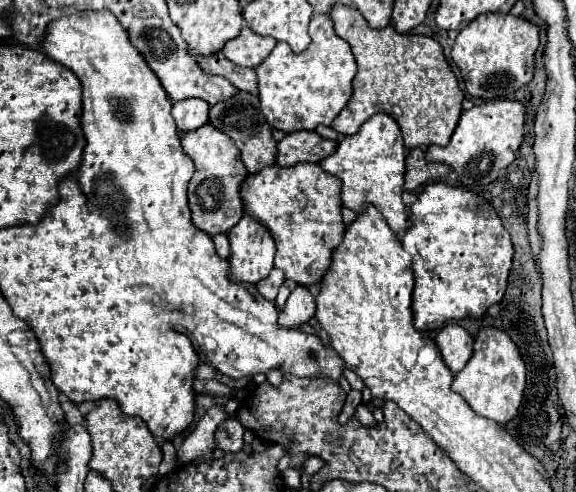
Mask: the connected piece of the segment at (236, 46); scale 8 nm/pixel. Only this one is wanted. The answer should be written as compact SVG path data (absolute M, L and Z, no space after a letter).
M245 26L237 38L229 40L223 46L223 54L239 66L257 68L271 54L275 44L277 44L275 38L259 36L259 34L251 32L251 28Z

